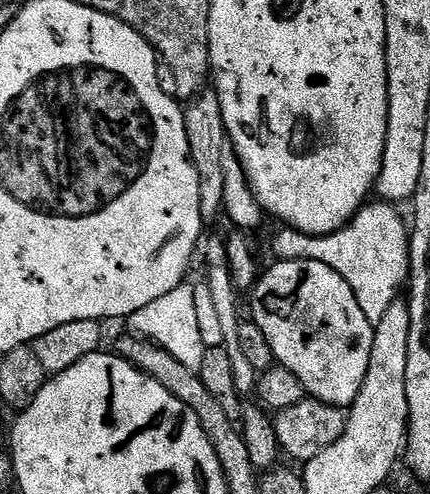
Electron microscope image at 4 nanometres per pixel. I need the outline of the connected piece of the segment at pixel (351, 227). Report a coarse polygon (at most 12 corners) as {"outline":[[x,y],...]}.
{"outline":[[371,202],[341,230],[280,227],[275,260],[337,270],[371,324],[400,299],[409,224]]}

